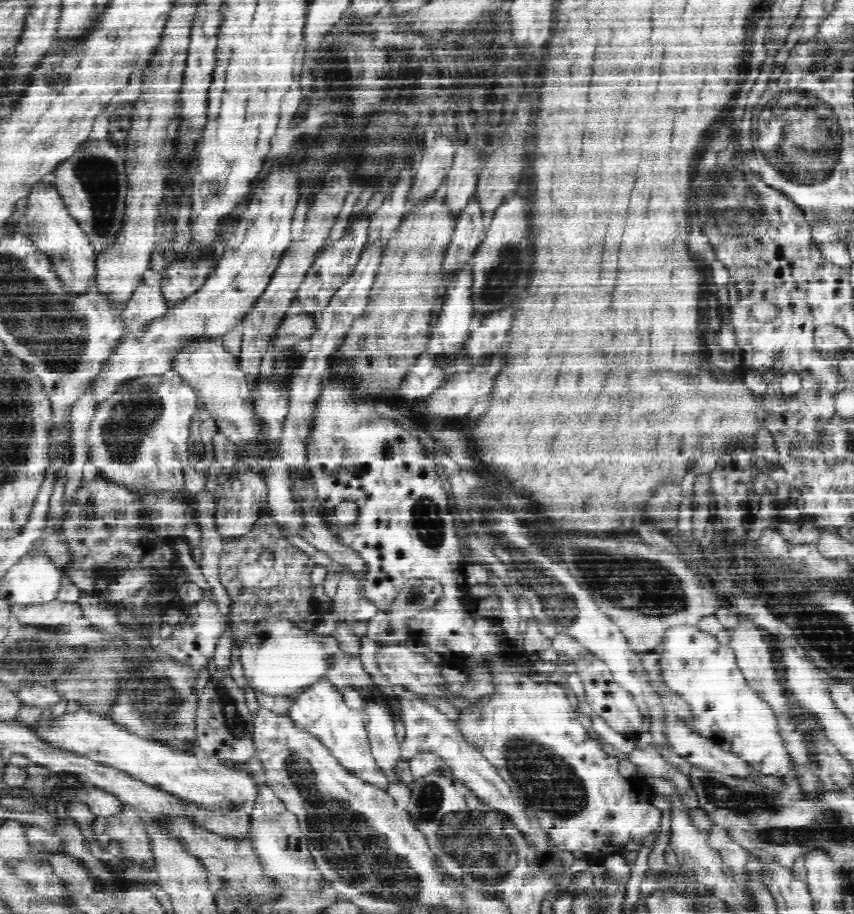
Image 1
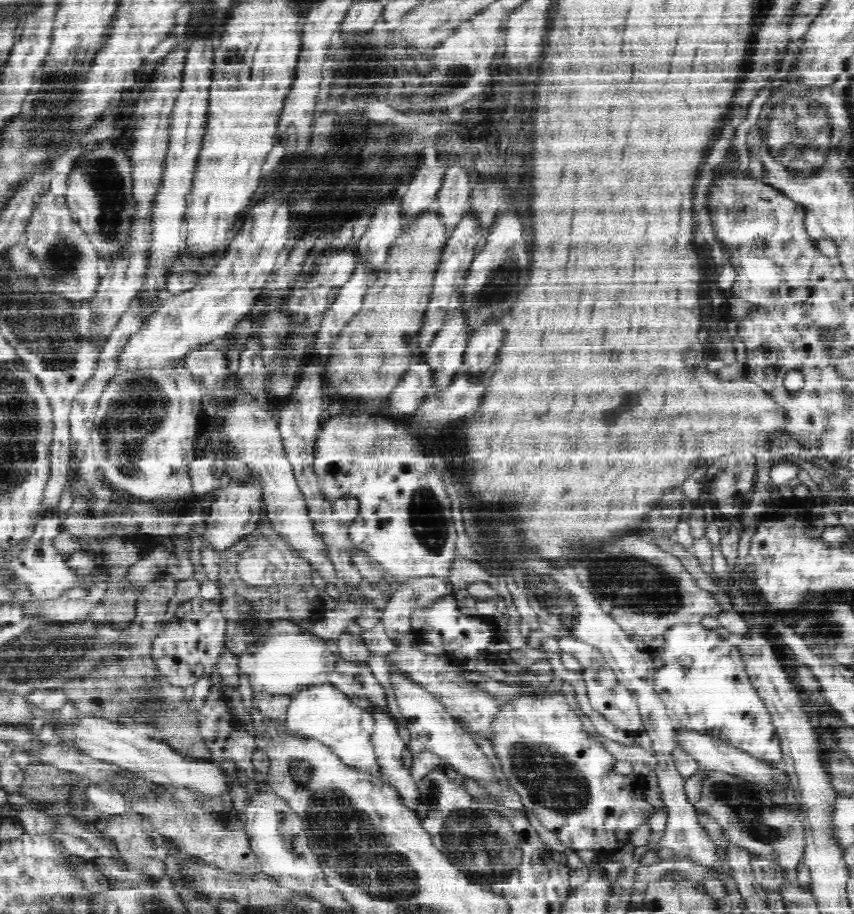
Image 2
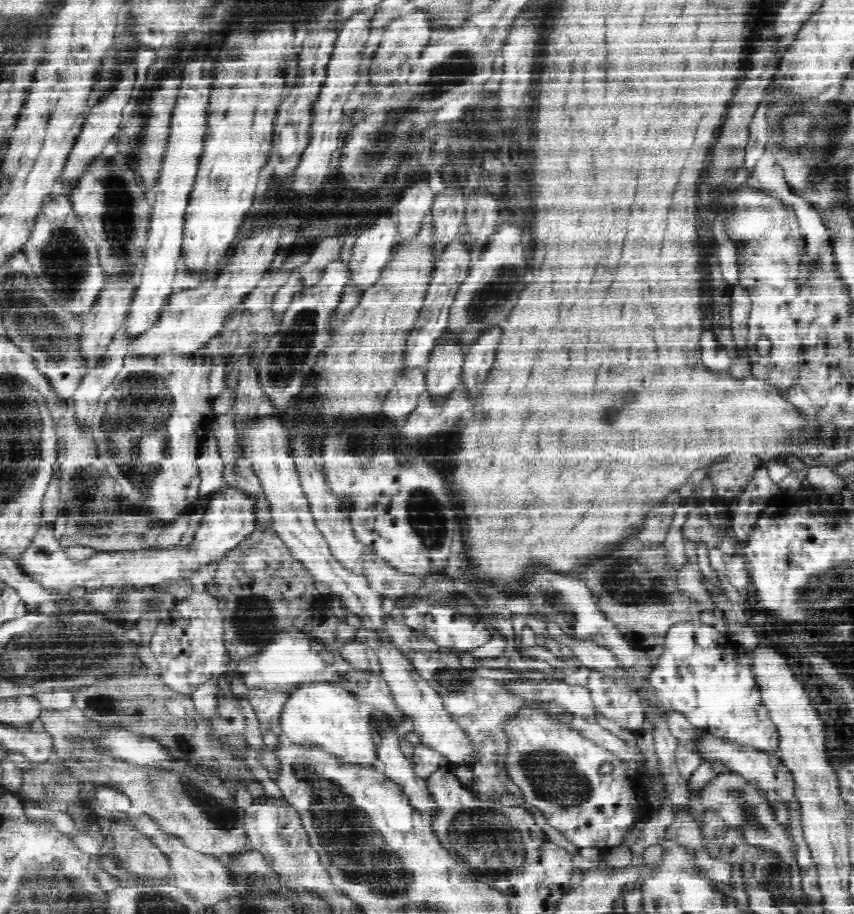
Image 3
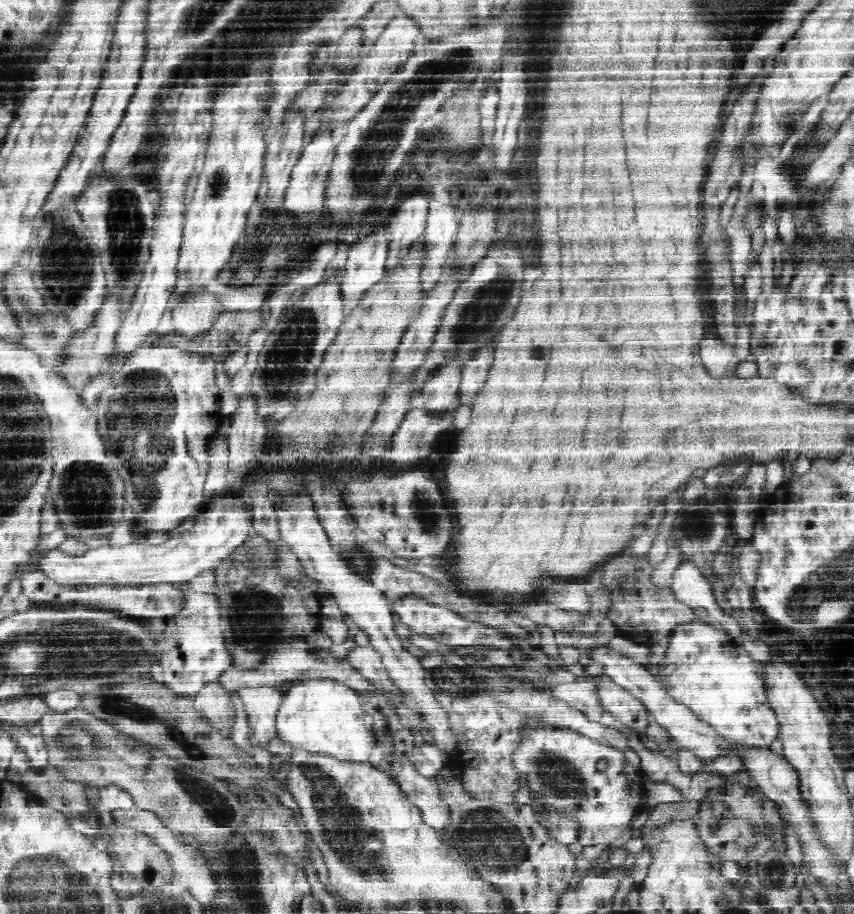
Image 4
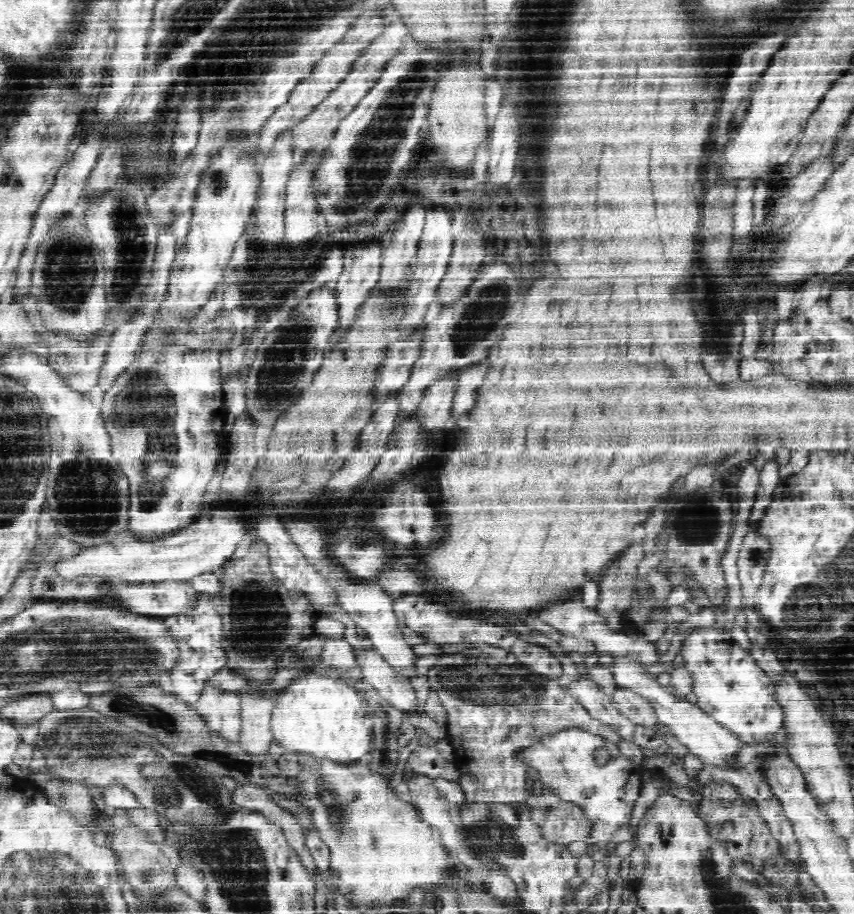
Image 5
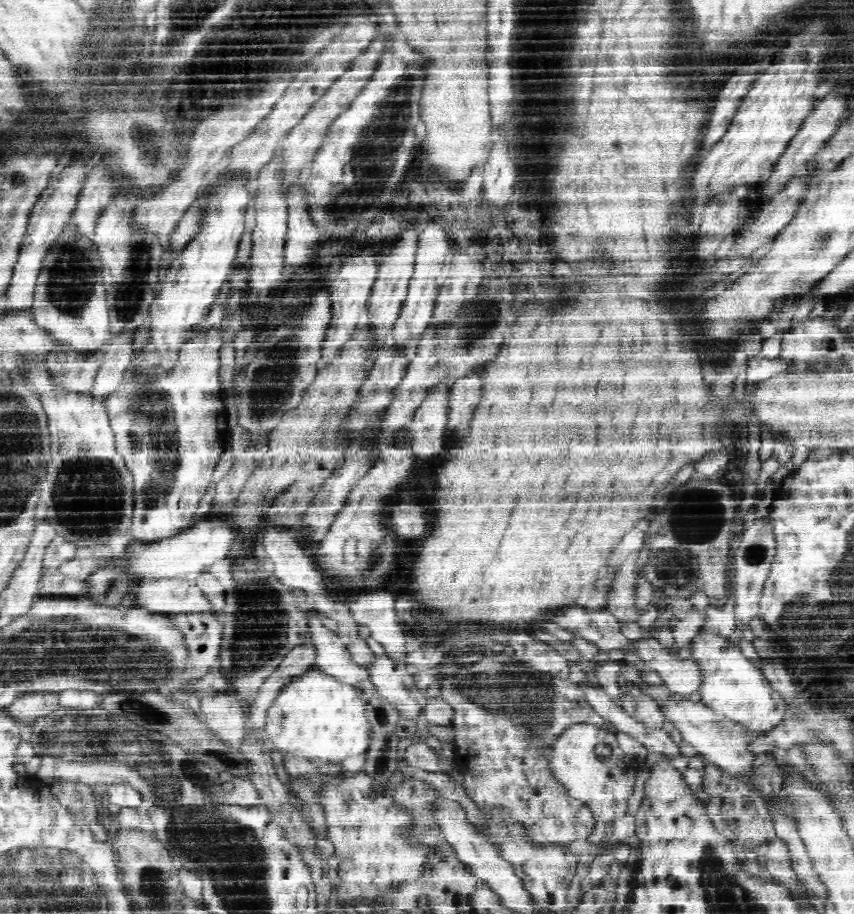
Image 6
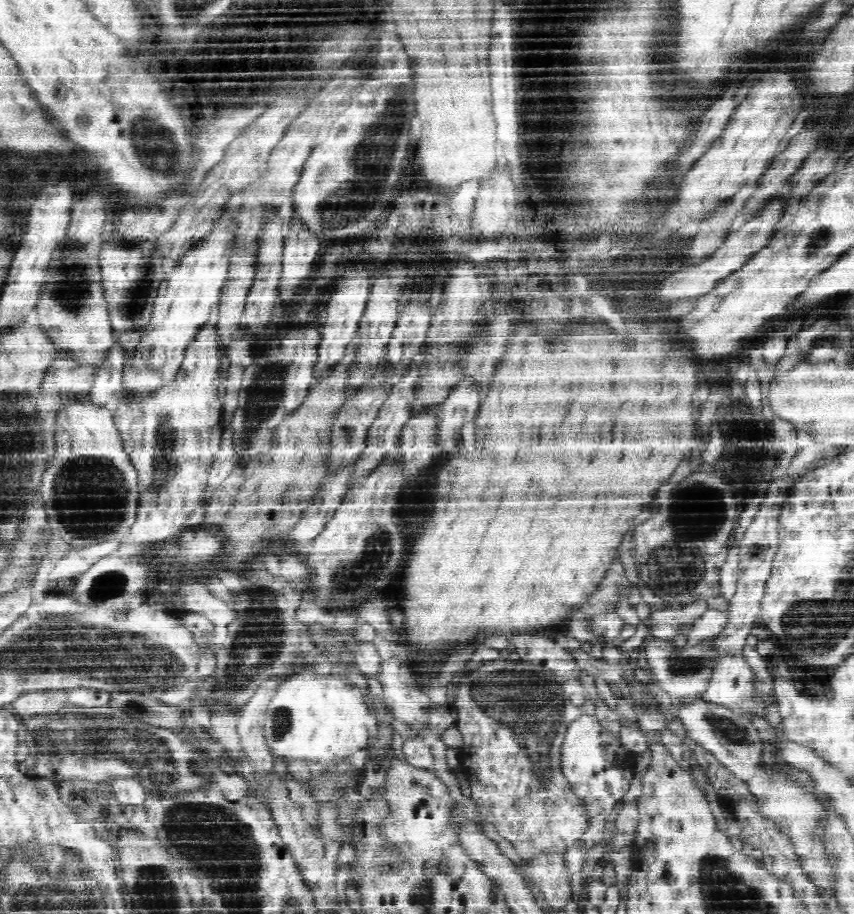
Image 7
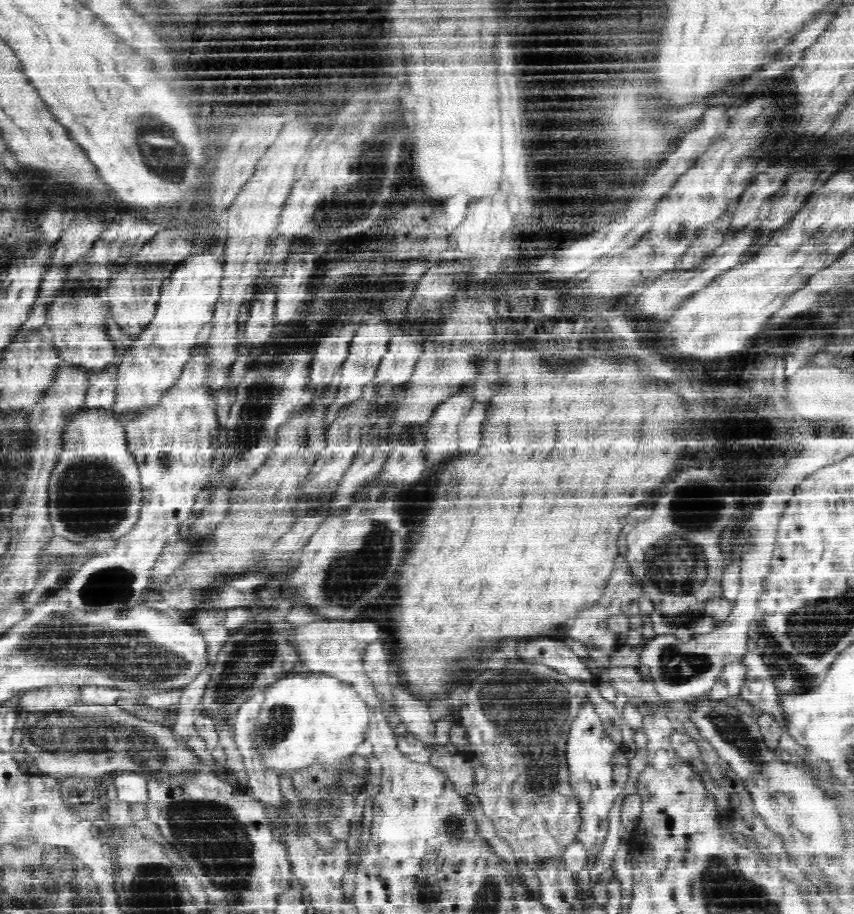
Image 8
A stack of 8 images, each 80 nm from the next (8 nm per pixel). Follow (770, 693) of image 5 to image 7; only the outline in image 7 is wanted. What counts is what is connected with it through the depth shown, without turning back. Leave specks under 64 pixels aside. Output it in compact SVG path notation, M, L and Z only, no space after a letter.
M722 656L702 696L706 702L723 704L744 715L751 713L763 717L762 703L752 691L752 669L743 656Z

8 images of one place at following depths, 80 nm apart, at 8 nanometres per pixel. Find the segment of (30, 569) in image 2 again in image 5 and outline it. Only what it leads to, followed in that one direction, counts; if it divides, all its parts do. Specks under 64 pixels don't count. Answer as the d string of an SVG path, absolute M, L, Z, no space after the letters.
M220 508L212 510L202 516L198 522L188 525L184 530L170 534L168 538L154 540L154 542L131 541L116 548L111 543L88 547L76 556L76 564L72 560L60 560L55 569L64 578L78 577L78 574L94 574L98 580L104 576L112 576L116 584L122 582L164 582L164 580L191 581L199 574L212 572L214 568L220 571L226 566L228 558L232 556L236 546L242 546L240 538L246 534L244 524L240 524L240 516L236 516L234 508Z

